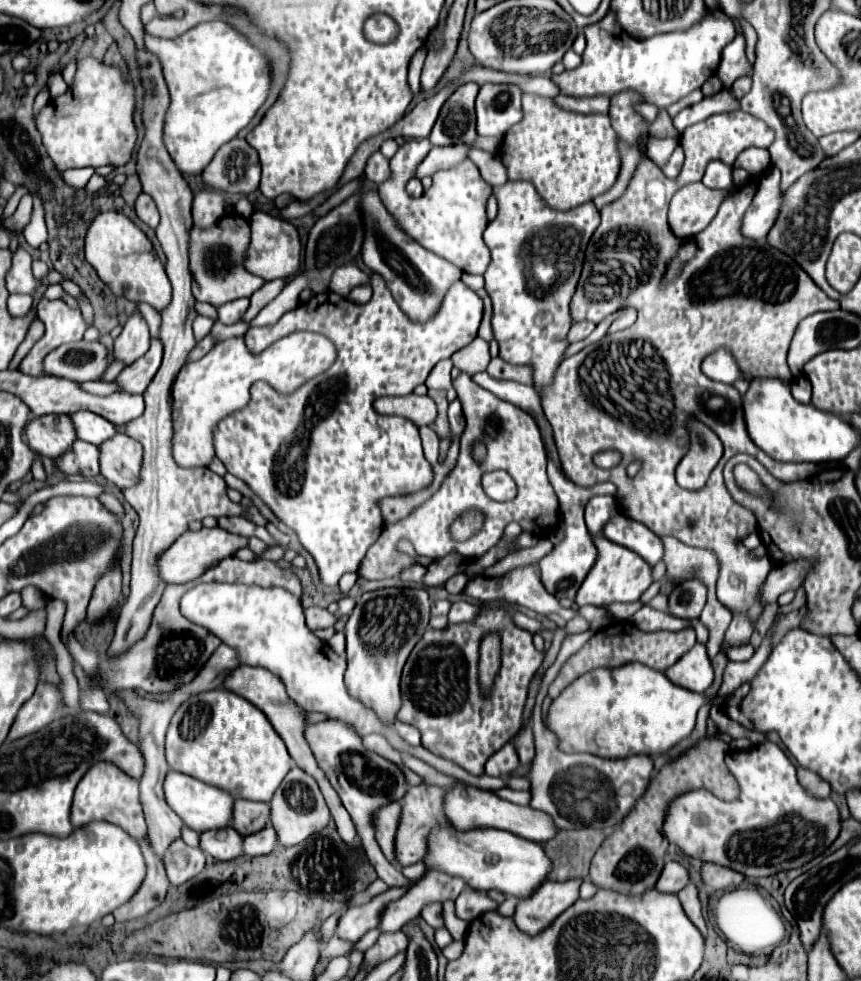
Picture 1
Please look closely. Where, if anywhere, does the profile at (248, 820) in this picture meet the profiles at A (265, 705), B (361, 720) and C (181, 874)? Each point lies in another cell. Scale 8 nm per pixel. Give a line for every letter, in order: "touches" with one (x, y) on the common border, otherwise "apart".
A: apart
B: apart
C: apart

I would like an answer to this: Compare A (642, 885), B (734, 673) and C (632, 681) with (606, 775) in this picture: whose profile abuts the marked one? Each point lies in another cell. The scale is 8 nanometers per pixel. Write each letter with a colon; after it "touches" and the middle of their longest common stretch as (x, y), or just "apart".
A: touches (637, 802)
B: apart
C: touches (593, 753)

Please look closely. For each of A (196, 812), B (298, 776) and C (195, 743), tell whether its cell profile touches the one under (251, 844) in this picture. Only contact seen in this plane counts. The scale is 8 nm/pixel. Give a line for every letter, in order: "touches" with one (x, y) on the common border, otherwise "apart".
A: apart
B: touches (275, 833)
C: apart

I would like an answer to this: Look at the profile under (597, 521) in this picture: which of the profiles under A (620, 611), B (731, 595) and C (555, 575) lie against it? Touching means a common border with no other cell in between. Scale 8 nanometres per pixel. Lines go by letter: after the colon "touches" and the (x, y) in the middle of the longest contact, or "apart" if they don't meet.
A: apart
B: touches (618, 503)
C: touches (588, 531)

